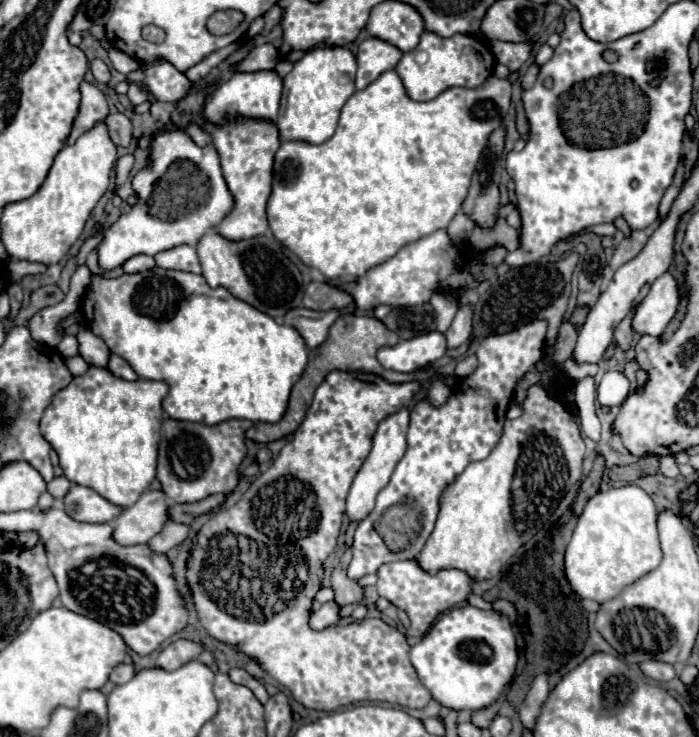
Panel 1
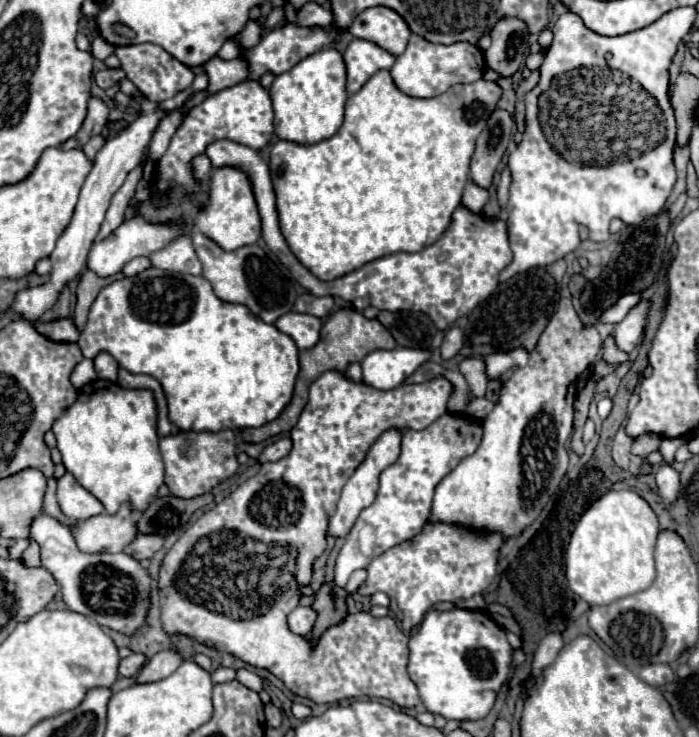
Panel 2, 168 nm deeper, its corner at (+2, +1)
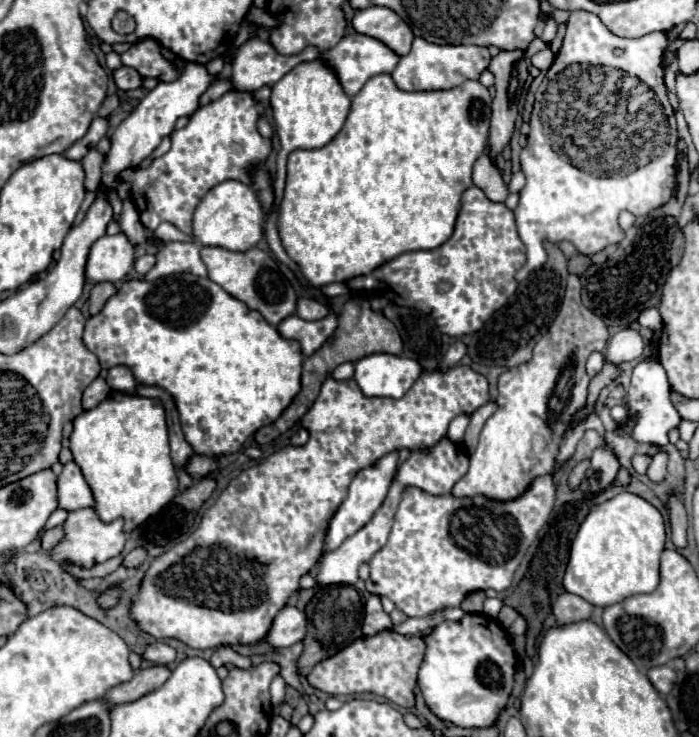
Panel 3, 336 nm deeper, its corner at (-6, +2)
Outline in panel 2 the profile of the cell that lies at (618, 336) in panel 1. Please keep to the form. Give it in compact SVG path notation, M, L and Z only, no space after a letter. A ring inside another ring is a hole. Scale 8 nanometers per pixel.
M608 335L608 337L606 337L606 341L604 341L602 359L604 359L606 363L618 363L618 365L620 365L620 363L624 363L624 361L628 359L628 353L626 353L626 351L622 351L622 349L618 349L614 335Z

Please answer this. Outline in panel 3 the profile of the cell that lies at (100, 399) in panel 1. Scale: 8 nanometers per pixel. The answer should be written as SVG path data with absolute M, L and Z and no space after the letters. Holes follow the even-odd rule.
M110 392L102 404L74 418L70 450L94 494L96 514L102 522L122 518L124 532L136 530L150 516L158 514L178 490L160 400Z

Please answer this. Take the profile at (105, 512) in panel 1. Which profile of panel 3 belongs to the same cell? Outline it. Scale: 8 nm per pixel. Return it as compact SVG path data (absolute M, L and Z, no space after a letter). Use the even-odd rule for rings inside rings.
M66 462L62 474L58 476L58 504L68 512L94 506L90 486L74 462Z

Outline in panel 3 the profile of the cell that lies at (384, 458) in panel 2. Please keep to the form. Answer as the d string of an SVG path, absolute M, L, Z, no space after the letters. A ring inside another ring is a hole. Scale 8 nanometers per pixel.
M390 452L390 454L386 454L384 458L380 458L372 468L364 468L364 470L360 470L360 472L354 476L354 480L352 480L352 484L350 484L348 498L340 504L340 508L336 510L336 514L334 514L332 520L330 520L328 534L326 534L326 540L324 540L326 552L336 550L348 536L356 534L360 528L364 528L364 526L372 520L374 512L382 506L382 502L384 502L384 498L386 498L386 494L388 494L388 488L390 488L390 484L392 484L392 480L394 480L396 466L398 466L398 452Z

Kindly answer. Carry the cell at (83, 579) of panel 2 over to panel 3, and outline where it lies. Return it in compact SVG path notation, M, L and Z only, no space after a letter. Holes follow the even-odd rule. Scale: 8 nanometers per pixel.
M112 586L112 588L110 588L110 590L106 590L104 594L100 594L98 604L100 604L102 608L110 608L110 606L114 606L114 604L118 602L118 598L120 598L120 588Z

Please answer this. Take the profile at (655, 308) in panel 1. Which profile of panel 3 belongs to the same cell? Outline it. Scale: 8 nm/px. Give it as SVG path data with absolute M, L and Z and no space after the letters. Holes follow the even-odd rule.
M626 328L608 340L604 360L610 364L622 364L626 360L638 360L642 356L642 348L644 348L644 342L642 342L640 334L632 328Z

